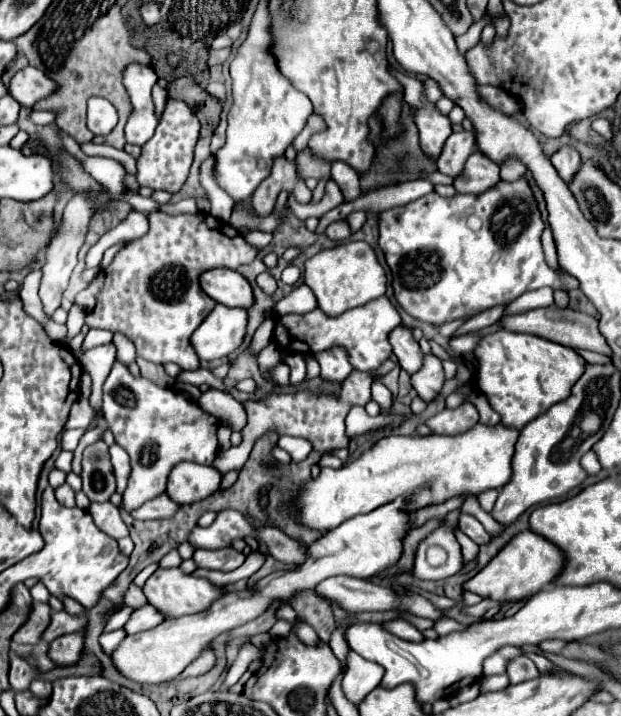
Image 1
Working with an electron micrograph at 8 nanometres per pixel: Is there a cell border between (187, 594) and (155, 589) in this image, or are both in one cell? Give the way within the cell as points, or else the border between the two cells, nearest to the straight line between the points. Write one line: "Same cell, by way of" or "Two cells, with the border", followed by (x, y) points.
Same cell, by way of (167, 604)

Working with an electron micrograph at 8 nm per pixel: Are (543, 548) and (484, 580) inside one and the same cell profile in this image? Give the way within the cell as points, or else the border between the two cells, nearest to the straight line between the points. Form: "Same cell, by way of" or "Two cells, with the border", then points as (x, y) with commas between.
Same cell, by way of (534, 556), (521, 575)

